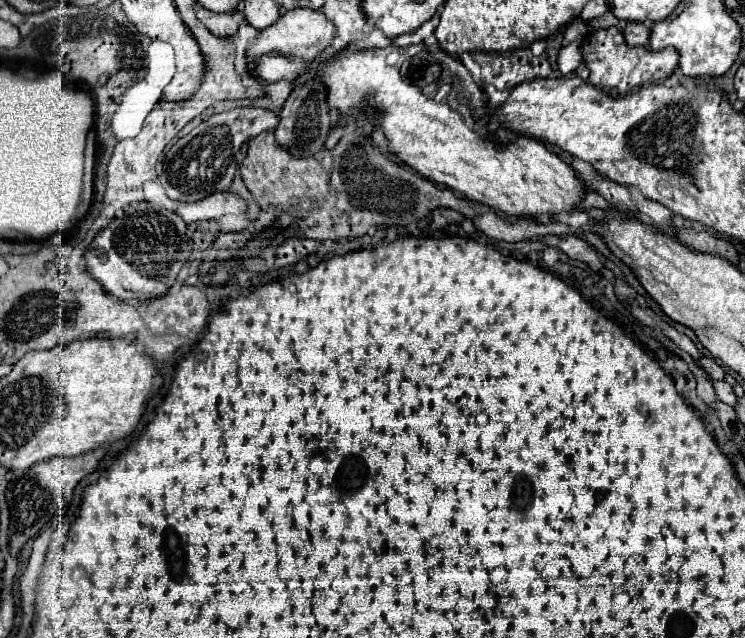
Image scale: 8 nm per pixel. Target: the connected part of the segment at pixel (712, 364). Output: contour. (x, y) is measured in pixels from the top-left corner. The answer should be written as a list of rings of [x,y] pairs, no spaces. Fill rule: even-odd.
[[[701,356],[699,358],[699,366],[709,374],[711,380],[723,380],[725,372],[723,372],[723,368],[711,356]]]

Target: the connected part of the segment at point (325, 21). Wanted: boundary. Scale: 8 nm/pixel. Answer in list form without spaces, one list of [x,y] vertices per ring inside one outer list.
[[[295,8],[295,10],[289,10],[287,14],[283,14],[273,26],[269,26],[261,32],[259,40],[253,44],[253,48],[247,54],[247,62],[249,62],[249,66],[253,66],[257,62],[257,58],[261,58],[267,52],[273,52],[275,48],[281,54],[311,60],[317,54],[321,54],[327,46],[331,46],[333,38],[335,38],[335,24],[331,24],[331,20],[321,10],[315,12],[311,8]]]

